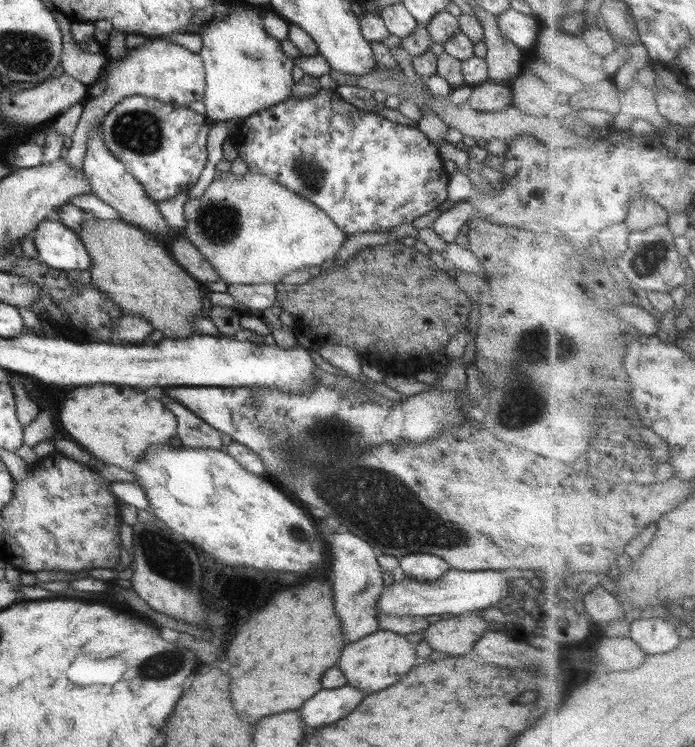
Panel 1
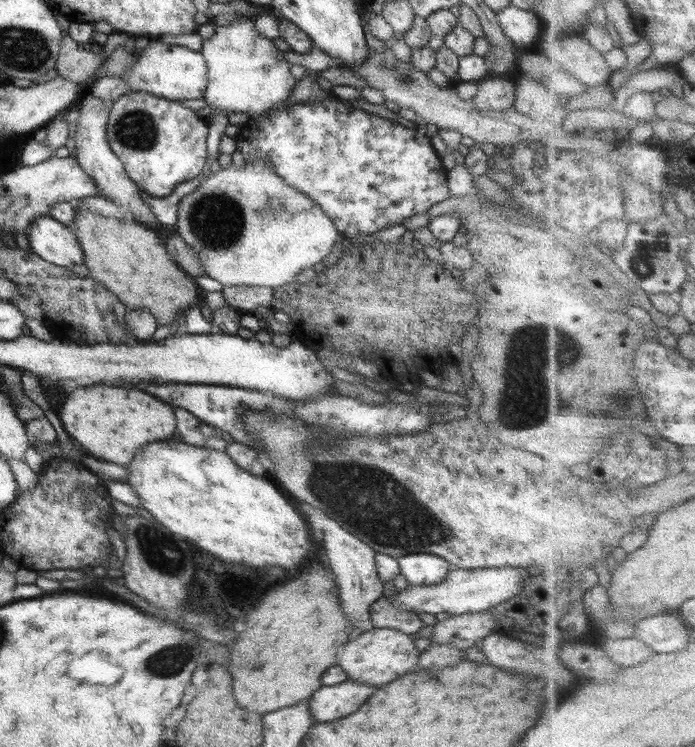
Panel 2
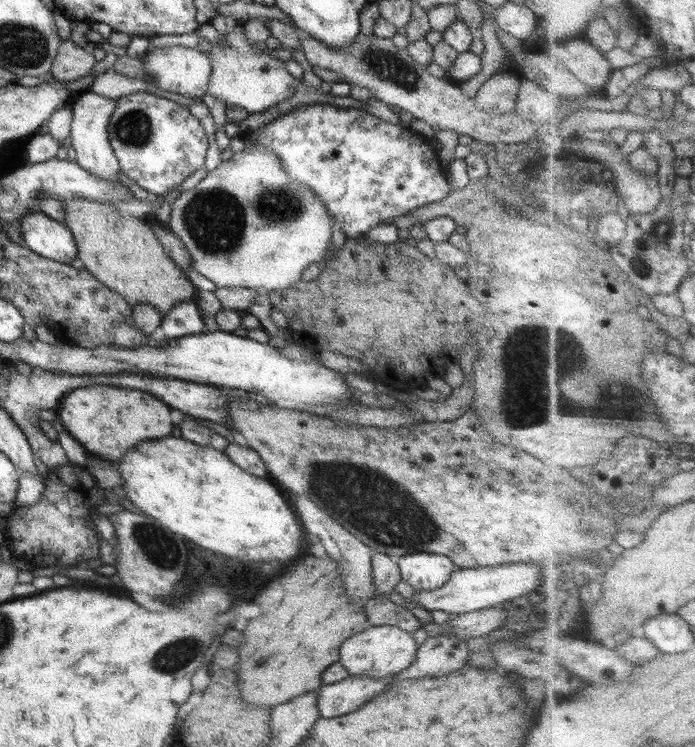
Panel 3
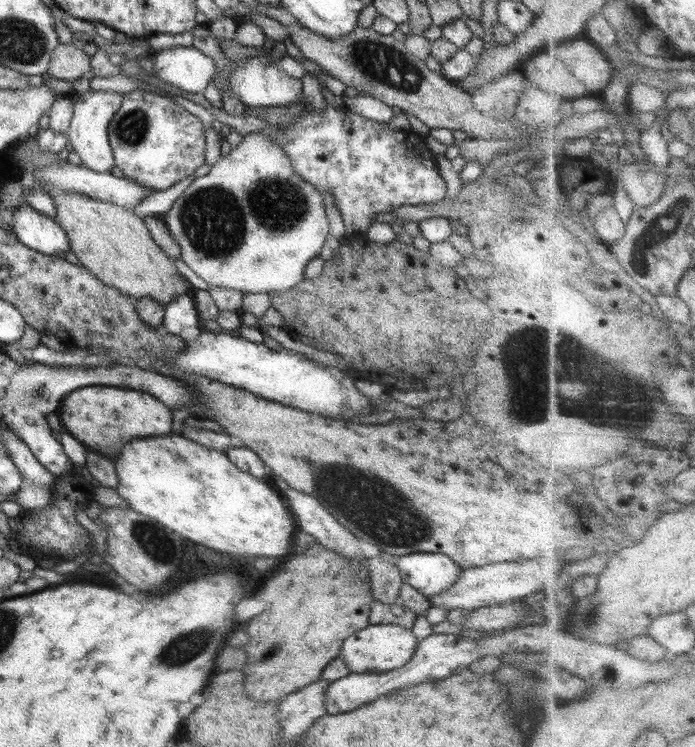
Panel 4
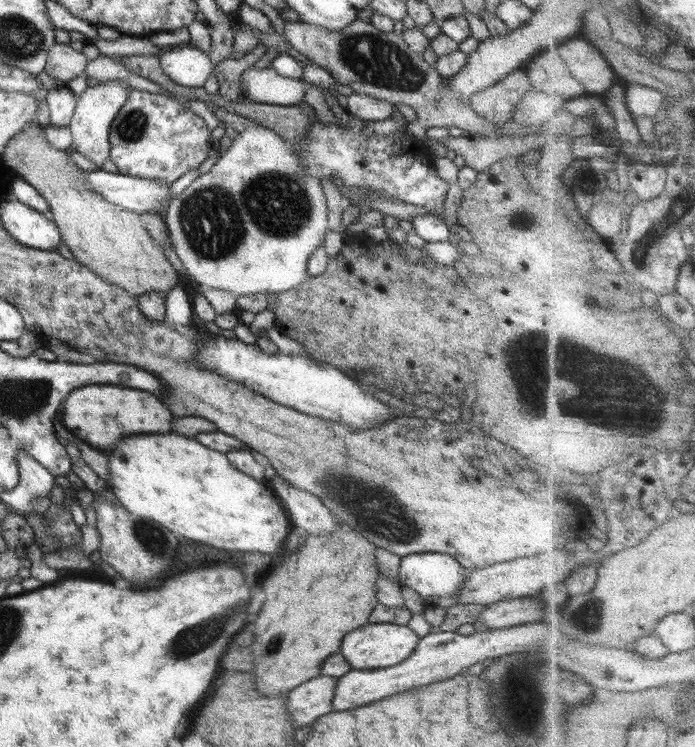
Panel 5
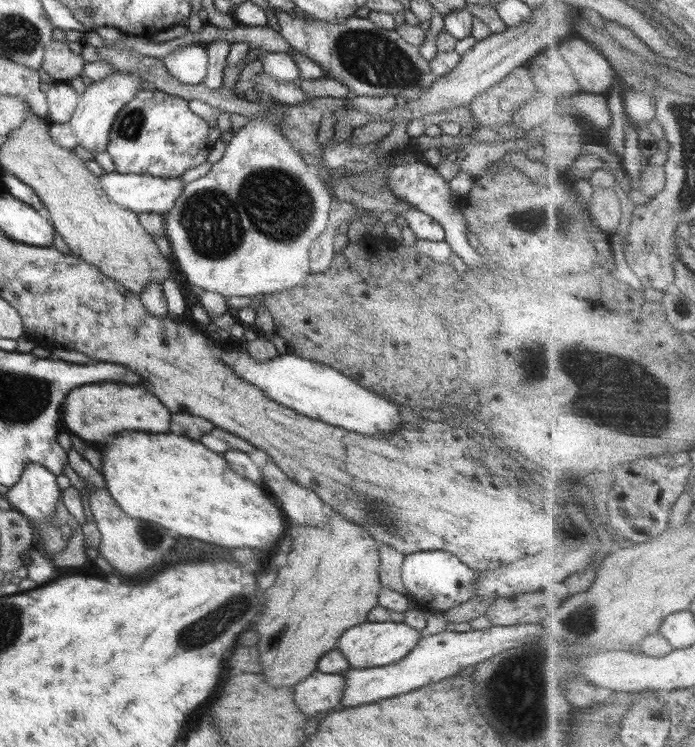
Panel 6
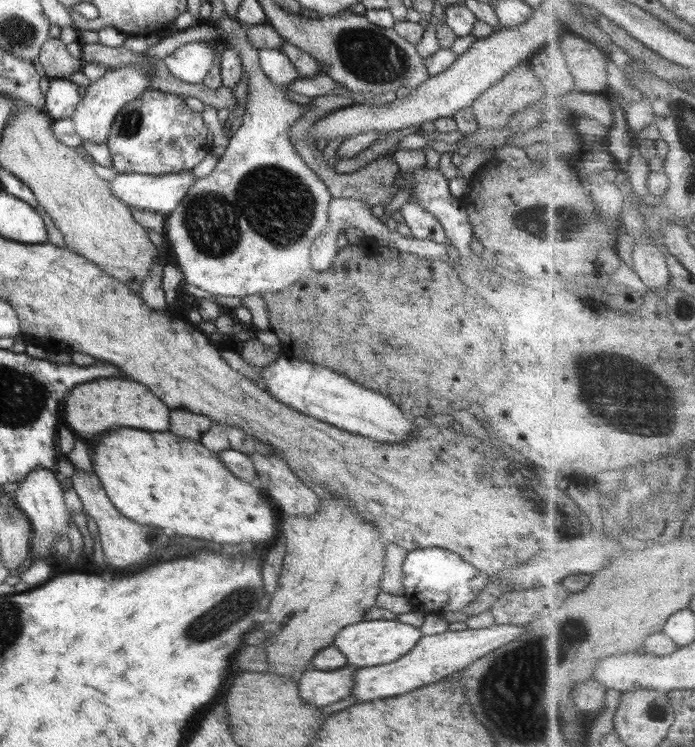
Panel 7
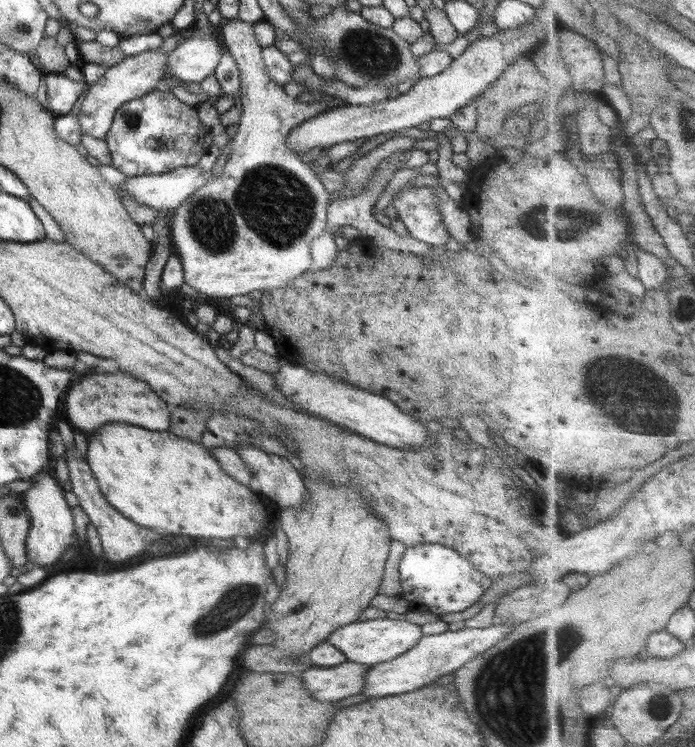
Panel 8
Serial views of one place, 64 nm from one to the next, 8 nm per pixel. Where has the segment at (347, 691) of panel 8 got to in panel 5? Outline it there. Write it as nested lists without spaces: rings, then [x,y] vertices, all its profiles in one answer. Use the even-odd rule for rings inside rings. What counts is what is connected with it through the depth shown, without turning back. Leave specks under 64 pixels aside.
[[[321,674],[286,693],[286,713],[296,729],[312,726],[320,716],[333,712],[336,681],[338,678]]]

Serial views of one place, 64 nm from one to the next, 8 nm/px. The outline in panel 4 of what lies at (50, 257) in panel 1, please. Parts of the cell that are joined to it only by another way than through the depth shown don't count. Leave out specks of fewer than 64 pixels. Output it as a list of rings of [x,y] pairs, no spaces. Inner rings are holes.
[[[24,203],[12,210],[11,217],[15,237],[27,248],[62,259],[71,250],[70,240],[56,219]]]

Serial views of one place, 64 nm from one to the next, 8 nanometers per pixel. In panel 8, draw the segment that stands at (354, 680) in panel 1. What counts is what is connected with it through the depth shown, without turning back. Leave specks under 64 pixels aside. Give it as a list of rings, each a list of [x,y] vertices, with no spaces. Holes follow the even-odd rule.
[[[386,617],[365,621],[358,620],[352,624],[340,626],[326,638],[326,641],[345,654],[348,661],[373,667],[384,661],[394,660],[394,658],[408,652],[418,644],[422,637],[422,629],[417,624],[406,619],[397,620]]]

